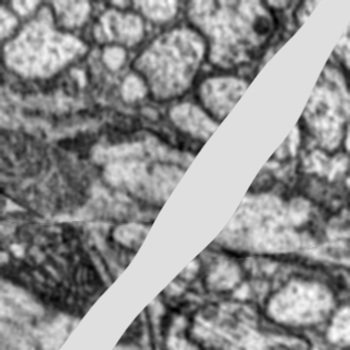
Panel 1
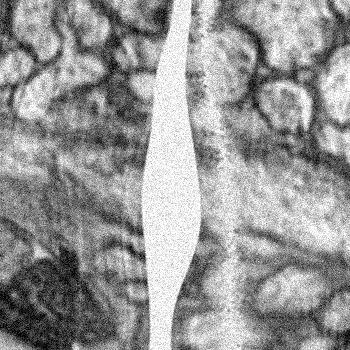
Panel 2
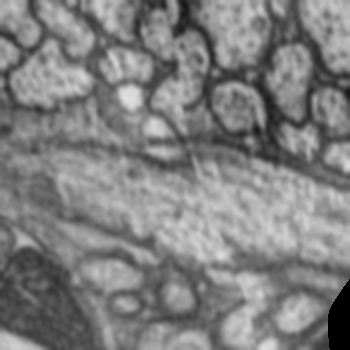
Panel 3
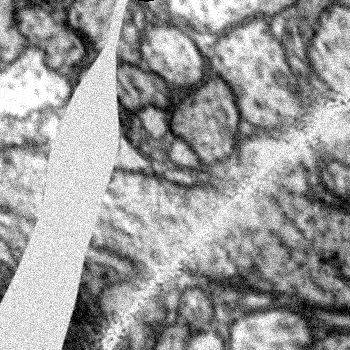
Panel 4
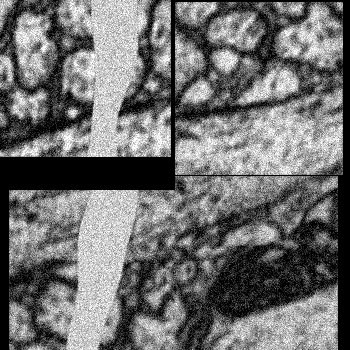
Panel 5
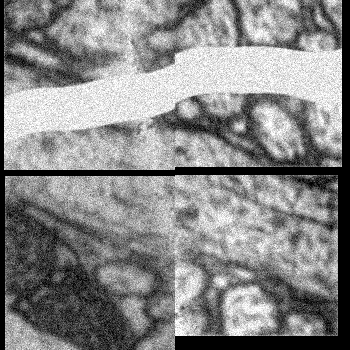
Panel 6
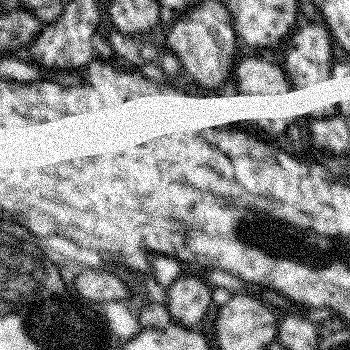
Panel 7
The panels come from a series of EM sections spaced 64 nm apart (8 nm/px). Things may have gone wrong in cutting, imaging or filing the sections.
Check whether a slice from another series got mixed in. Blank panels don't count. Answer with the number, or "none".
none

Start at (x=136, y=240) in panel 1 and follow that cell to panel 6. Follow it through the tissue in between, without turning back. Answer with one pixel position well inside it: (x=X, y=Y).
(x=119, y=279)

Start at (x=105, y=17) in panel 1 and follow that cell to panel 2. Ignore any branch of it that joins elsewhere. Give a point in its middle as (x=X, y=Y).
(x=153, y=53)

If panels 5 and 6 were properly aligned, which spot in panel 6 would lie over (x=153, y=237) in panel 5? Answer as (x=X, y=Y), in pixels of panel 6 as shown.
(x=248, y=240)

